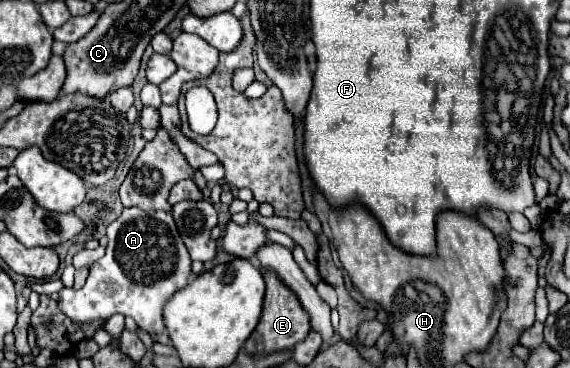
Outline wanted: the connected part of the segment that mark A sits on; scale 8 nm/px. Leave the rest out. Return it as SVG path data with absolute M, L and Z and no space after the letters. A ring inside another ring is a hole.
M139 207L123 209L123 213L107 227L107 253L93 263L89 277L81 289L63 289L59 309L73 317L75 321L93 321L93 319L109 319L113 313L123 313L135 319L135 323L149 331L149 333L161 333L165 329L163 325L163 305L165 301L177 291L187 285L191 275L191 259L189 253L181 241L181 235L175 227L171 211L143 211Z

